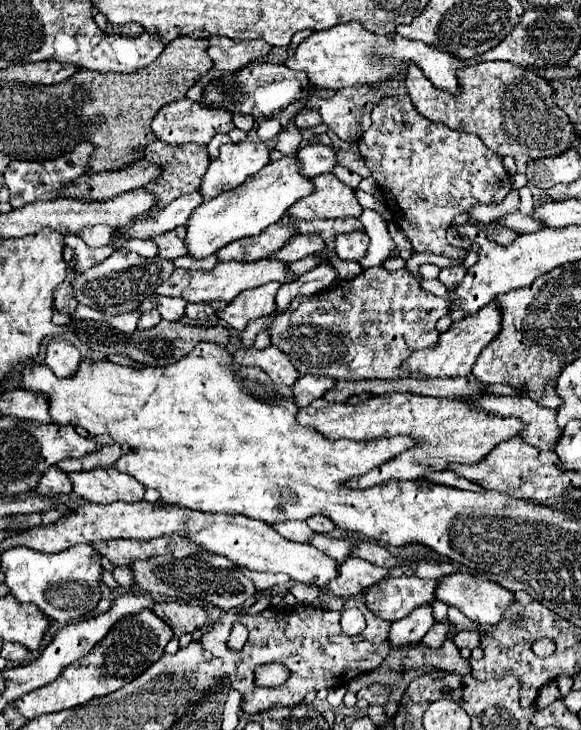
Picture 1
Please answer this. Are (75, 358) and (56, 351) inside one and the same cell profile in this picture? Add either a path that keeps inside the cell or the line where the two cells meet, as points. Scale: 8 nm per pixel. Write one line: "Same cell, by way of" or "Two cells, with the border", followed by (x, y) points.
Same cell, by way of (66, 353)

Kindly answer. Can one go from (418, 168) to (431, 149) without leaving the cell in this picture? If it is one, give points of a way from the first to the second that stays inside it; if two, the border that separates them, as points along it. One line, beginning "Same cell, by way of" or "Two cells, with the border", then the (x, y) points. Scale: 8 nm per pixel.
Same cell, by way of (426, 160)

